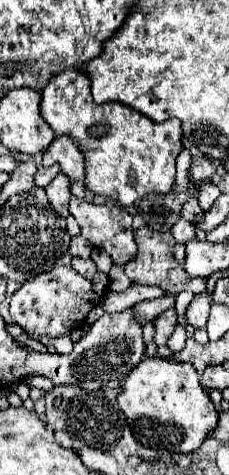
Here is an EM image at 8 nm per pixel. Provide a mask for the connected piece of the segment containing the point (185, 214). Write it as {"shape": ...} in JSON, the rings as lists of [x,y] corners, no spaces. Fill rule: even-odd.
{"shape":[[[192,198],[192,200],[188,200],[186,204],[184,204],[184,208],[182,208],[182,212],[180,212],[180,218],[184,218],[184,220],[188,220],[188,222],[192,222],[194,226],[196,226],[196,222],[198,220],[202,220],[202,208],[198,206],[198,202]]]}

